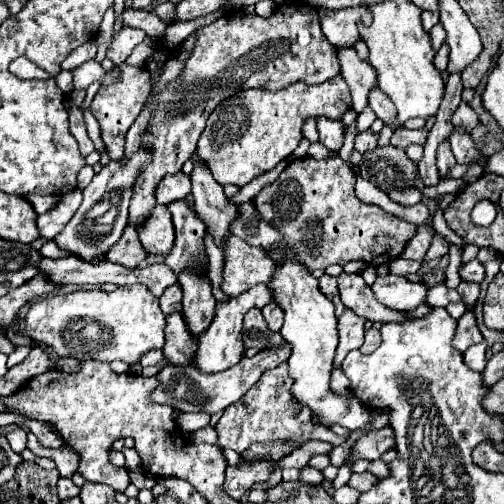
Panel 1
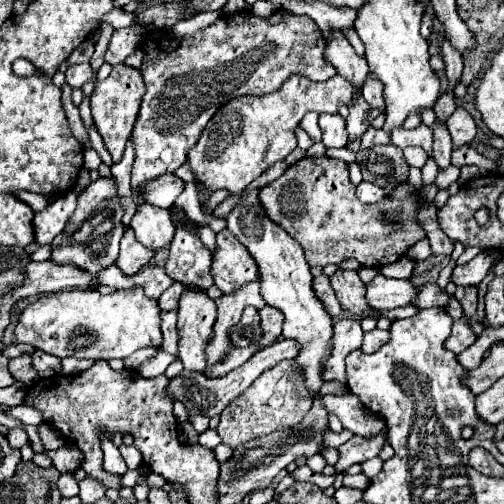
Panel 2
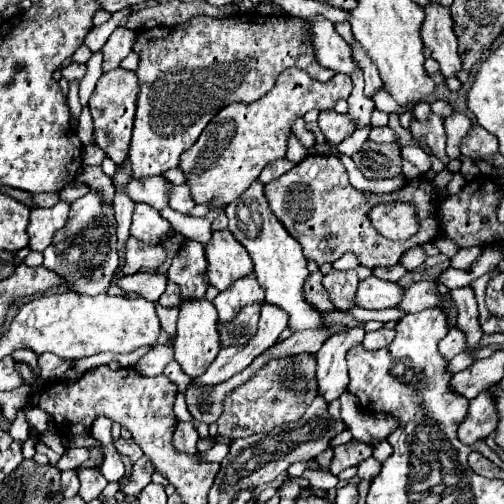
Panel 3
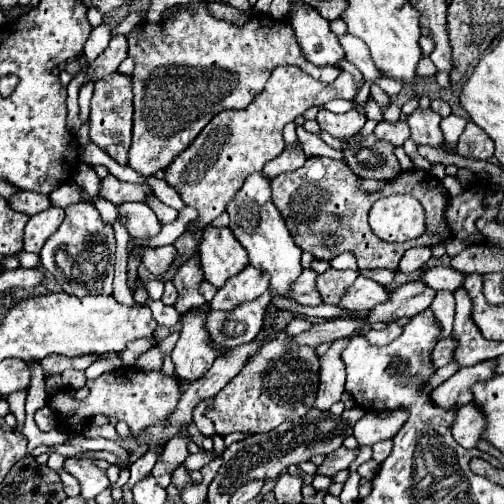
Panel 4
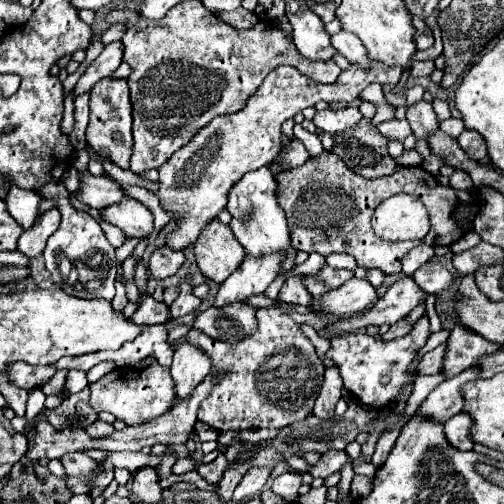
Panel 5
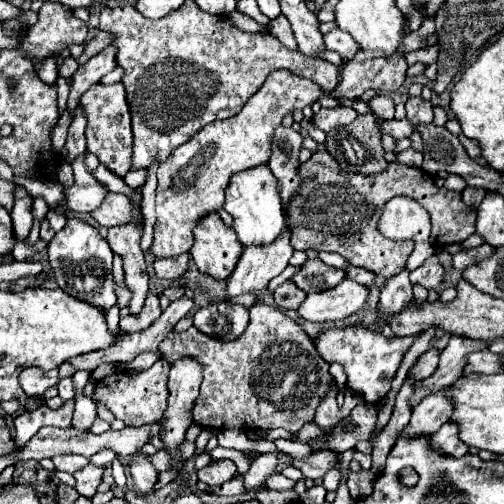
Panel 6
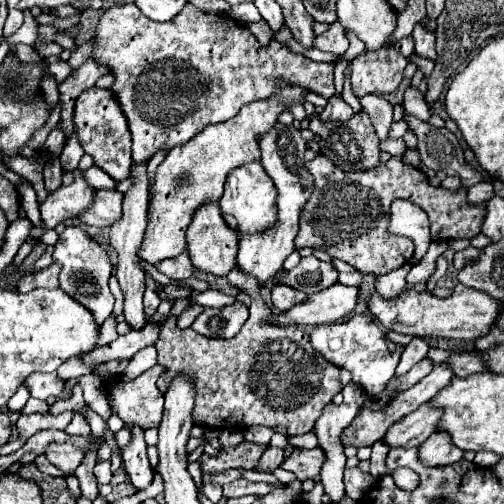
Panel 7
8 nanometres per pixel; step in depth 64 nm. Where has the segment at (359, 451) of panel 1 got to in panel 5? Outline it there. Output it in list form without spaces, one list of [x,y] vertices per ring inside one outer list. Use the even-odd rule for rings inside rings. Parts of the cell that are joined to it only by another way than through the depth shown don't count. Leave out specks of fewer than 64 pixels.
[[[330,450],[330,452],[322,454],[320,462],[314,464],[314,466],[310,466],[308,472],[310,472],[314,478],[328,478],[328,476],[332,476],[334,472],[340,472],[342,466],[344,466],[348,460],[350,460],[350,456],[348,456],[346,450],[340,450],[340,452]]]

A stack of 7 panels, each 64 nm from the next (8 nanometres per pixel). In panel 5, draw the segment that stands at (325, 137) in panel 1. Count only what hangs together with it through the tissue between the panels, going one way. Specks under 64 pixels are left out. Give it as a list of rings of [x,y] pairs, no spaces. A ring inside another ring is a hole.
[[[344,108],[344,110],[320,110],[314,116],[314,124],[330,134],[338,134],[338,132],[346,132],[348,128],[354,128],[358,122],[362,120],[362,114],[358,108]]]

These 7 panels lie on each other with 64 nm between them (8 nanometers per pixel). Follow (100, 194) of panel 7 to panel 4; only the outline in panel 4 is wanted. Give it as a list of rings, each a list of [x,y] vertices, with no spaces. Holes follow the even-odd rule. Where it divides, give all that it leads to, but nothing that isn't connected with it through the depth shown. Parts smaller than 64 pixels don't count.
[[[126,202],[120,206],[120,212],[128,216],[128,234],[132,238],[142,238],[142,240],[150,240],[154,238],[162,224],[156,218],[156,214],[152,212],[152,208],[148,204],[142,202]]]

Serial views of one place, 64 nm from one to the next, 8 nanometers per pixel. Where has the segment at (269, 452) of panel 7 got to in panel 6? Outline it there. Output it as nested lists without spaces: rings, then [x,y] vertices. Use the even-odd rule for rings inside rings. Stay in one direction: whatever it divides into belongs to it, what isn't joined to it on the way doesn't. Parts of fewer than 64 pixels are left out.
[[[264,454],[260,460],[252,462],[250,470],[242,476],[244,488],[246,488],[246,490],[256,490],[256,488],[264,486],[266,478],[272,476],[276,464],[278,464],[278,456],[276,456],[276,454]]]

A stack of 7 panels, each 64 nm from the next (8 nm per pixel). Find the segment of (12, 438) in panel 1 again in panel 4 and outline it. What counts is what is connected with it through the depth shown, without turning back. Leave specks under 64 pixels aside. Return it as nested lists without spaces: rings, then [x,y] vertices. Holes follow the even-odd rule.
[[[19,390],[12,392],[12,394],[8,394],[8,396],[6,396],[6,400],[8,400],[8,404],[10,404],[12,414],[16,416],[16,432],[22,432],[22,428],[24,428],[24,418],[26,418],[26,391]]]

